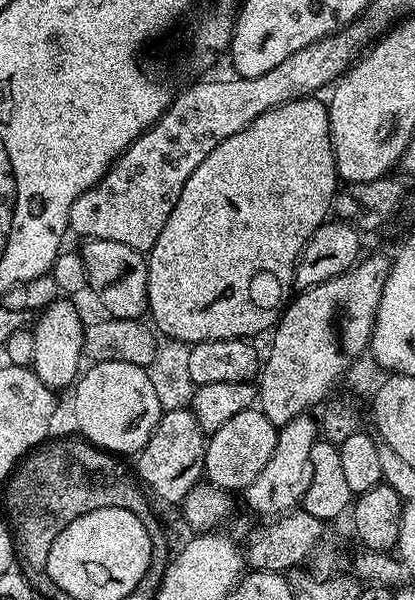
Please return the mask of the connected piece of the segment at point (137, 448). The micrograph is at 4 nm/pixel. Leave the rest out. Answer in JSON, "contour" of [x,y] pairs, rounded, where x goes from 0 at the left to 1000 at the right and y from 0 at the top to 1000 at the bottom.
{"contour":[[[248,600],[219,605],[214,612],[190,625],[173,647],[178,700],[188,705],[190,717],[198,718],[190,722],[234,747],[251,747],[265,757],[275,753],[340,755],[366,730],[369,718],[376,717],[395,688],[354,615],[328,610],[318,603],[251,603]]]}

